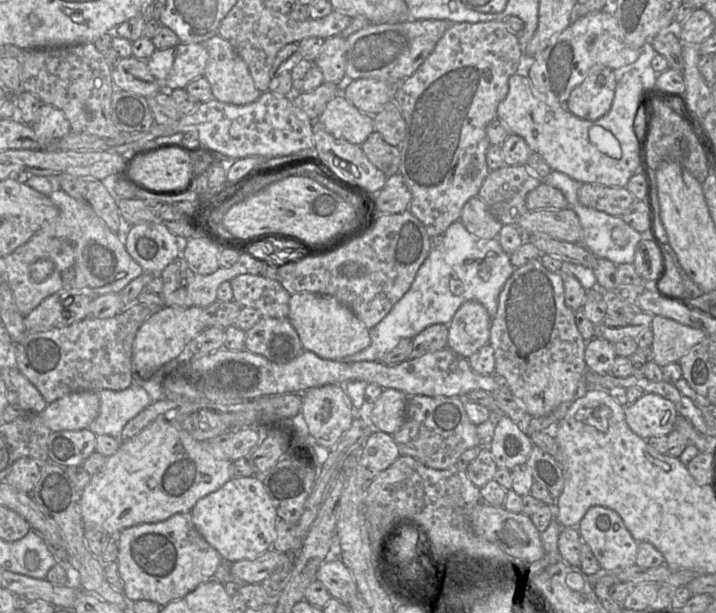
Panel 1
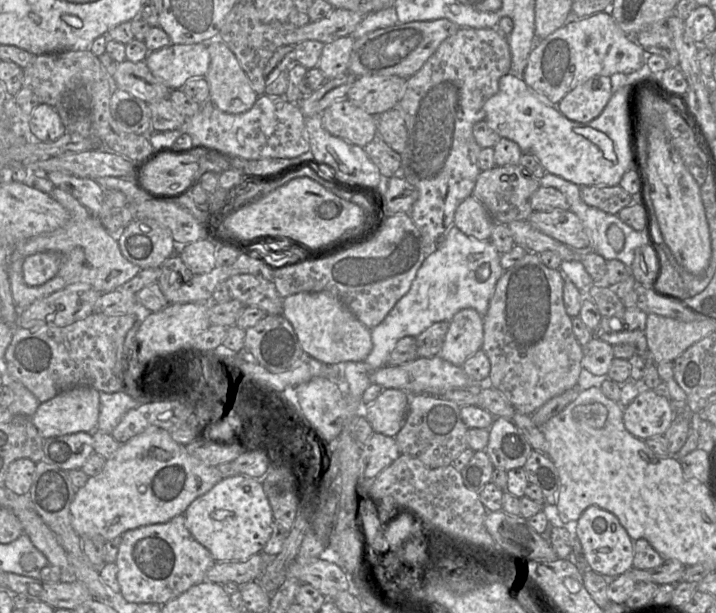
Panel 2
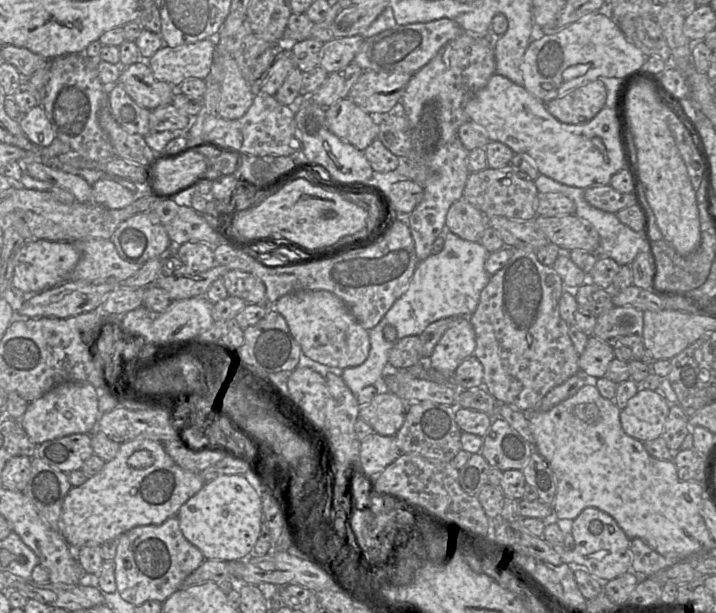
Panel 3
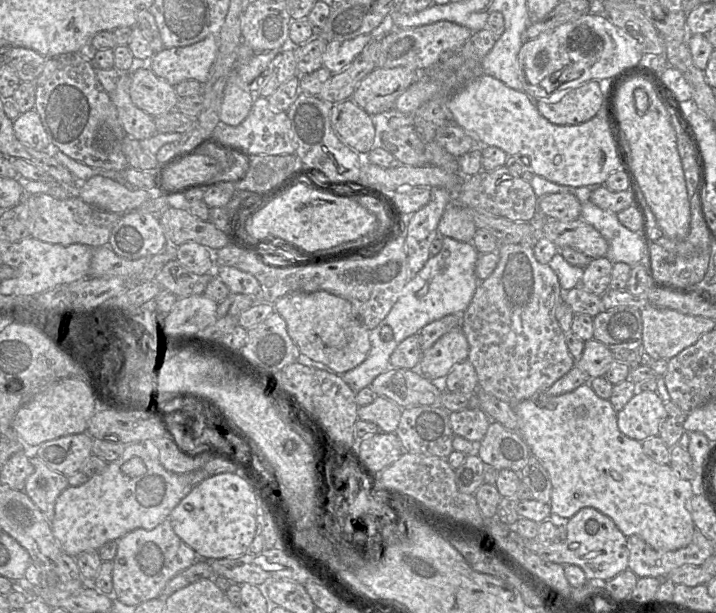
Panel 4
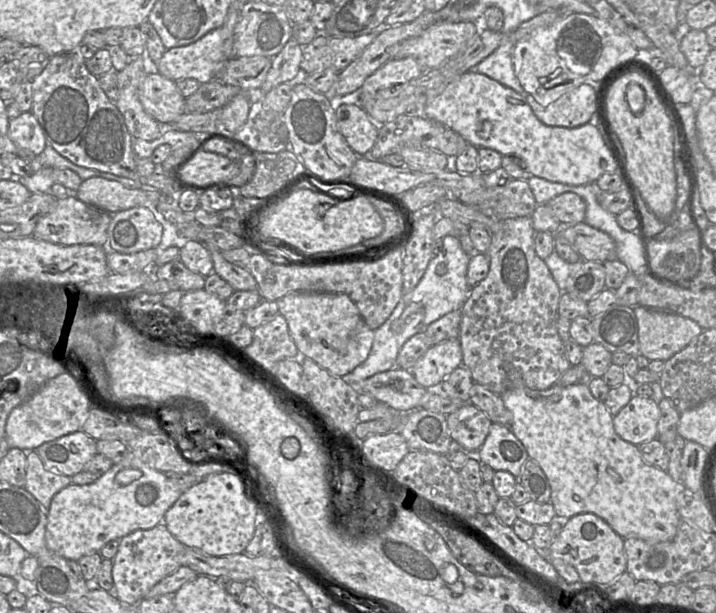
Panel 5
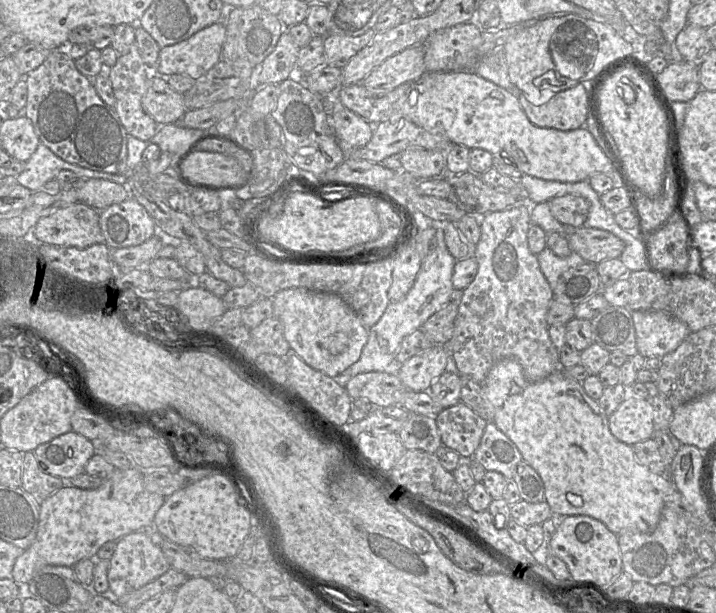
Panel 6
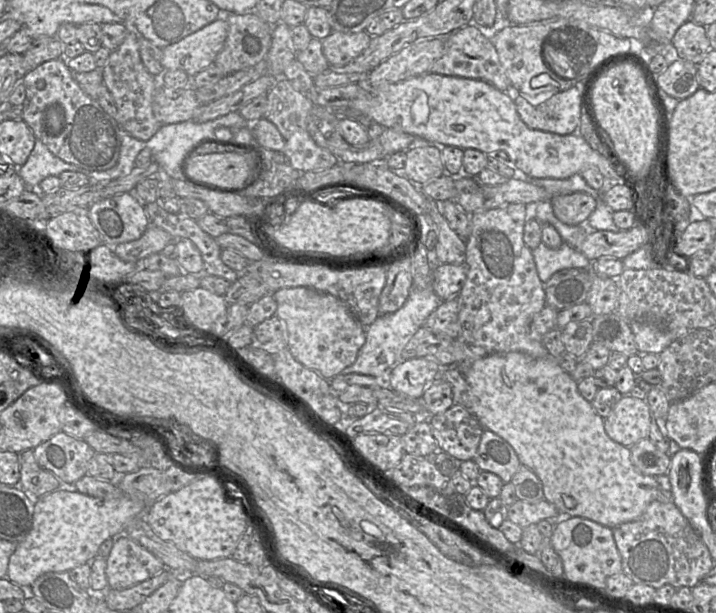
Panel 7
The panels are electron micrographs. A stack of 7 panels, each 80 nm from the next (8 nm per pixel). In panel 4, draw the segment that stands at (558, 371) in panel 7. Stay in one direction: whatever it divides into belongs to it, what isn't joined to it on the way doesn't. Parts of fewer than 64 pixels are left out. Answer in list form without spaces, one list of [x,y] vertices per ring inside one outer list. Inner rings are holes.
[[[589,383],[583,384],[571,392],[558,396],[548,396],[545,393],[540,394],[539,396],[518,403],[514,406],[514,410],[518,418],[517,432],[526,442],[531,455],[539,459],[540,463],[549,474],[552,484],[550,500],[552,513],[570,519],[583,508],[594,508],[611,518],[626,537],[639,536],[649,546],[658,551],[678,550],[686,547],[691,542],[695,530],[695,525],[689,512],[689,500],[694,496],[691,481],[679,478],[671,469],[670,465],[654,462],[644,453],[641,442],[625,436],[618,428],[617,412],[614,410],[610,401],[600,398]]]

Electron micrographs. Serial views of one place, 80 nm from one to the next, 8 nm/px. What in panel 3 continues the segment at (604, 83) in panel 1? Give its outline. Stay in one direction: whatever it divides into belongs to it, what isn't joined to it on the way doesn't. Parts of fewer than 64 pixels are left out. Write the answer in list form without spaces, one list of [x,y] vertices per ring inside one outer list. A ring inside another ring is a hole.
[[[597,79],[567,90],[559,97],[546,102],[548,112],[566,124],[585,124],[605,106],[607,89]]]

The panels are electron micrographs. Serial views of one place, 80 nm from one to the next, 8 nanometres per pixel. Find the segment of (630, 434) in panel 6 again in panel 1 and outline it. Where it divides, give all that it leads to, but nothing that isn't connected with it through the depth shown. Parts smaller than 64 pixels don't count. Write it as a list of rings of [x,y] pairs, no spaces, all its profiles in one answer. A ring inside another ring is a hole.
[[[644,393],[634,403],[625,406],[626,423],[643,439],[667,436],[675,429],[677,414],[670,400],[655,393]]]

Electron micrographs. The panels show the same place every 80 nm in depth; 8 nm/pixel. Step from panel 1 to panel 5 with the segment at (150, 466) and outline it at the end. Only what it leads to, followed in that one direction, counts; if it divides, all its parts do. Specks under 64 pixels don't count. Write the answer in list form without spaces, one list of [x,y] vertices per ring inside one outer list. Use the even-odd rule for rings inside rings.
[[[128,451],[120,462],[113,464],[94,482],[85,485],[70,483],[54,495],[47,511],[46,545],[59,556],[74,561],[86,555],[99,553],[112,540],[120,540],[136,530],[148,530],[163,522],[165,513],[182,493],[163,472],[149,467]]]

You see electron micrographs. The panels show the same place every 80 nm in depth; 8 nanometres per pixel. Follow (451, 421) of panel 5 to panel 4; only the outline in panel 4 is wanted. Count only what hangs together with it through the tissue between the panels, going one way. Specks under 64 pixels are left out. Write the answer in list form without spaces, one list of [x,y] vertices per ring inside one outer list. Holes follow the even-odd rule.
[[[467,408],[451,412],[450,426],[454,435],[479,444],[491,423],[489,416],[480,408]]]

